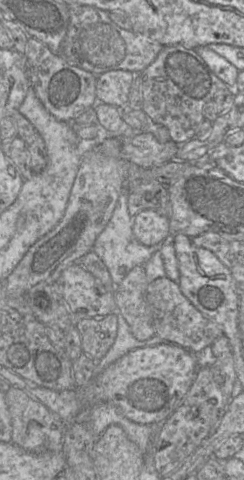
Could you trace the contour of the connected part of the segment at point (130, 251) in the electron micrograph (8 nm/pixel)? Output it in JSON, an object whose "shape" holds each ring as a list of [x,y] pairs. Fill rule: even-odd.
{"shape":[[[125,187],[119,196],[110,221],[96,238],[92,251],[106,266],[113,282],[113,286],[116,287],[130,270],[136,266],[144,266],[158,250],[160,250],[160,245],[145,246],[138,242],[134,237],[132,231],[132,217],[128,211],[128,190]]]}

